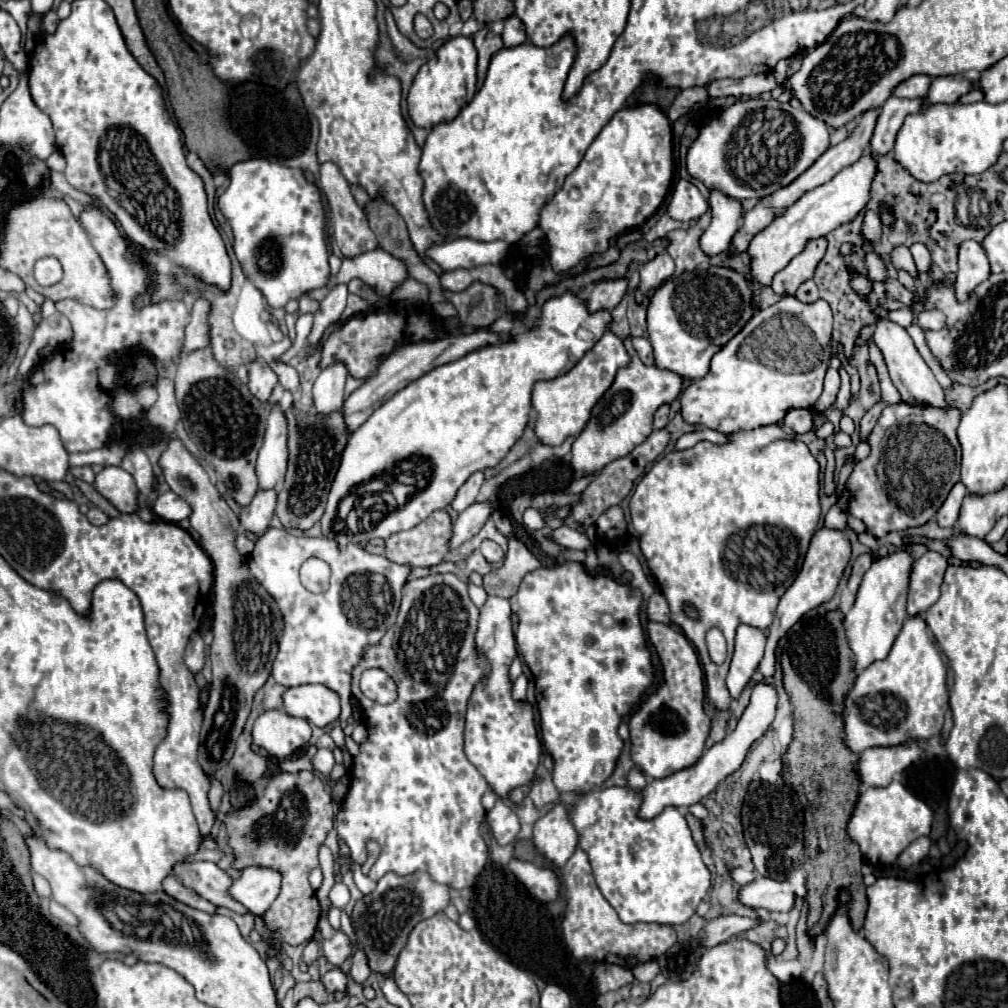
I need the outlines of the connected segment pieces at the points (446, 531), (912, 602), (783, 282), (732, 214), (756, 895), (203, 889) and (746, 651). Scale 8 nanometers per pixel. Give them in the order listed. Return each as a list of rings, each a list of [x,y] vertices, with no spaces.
[[[435,510],[407,532],[391,534],[385,540],[385,558],[397,564],[419,568],[437,566],[447,556],[447,540],[451,536],[451,518],[443,510]]]
[[[925,552],[913,562],[907,594],[907,616],[923,616],[923,612],[937,602],[947,566],[947,558],[939,552]]]
[[[815,238],[809,240],[805,244],[805,248],[781,270],[773,276],[773,290],[777,294],[795,294],[795,290],[799,288],[801,282],[813,278],[817,264],[821,262],[821,258],[825,256],[827,250],[827,238]]]
[[[711,192],[709,206],[713,212],[713,222],[703,232],[699,246],[701,246],[703,254],[713,258],[713,256],[729,250],[731,238],[737,232],[737,220],[743,216],[743,210],[737,200],[727,198],[721,192]]]
[[[755,878],[737,892],[739,902],[749,908],[765,908],[769,912],[789,912],[795,902],[795,894],[789,882],[777,882],[773,878]]]
[[[185,860],[185,862],[177,862],[173,866],[171,874],[181,884],[195,890],[199,896],[213,902],[215,906],[225,906],[237,914],[247,914],[247,910],[227,894],[233,880],[217,864],[213,864],[213,862],[187,862]]]
[[[741,624],[735,634],[735,652],[731,660],[731,670],[727,676],[727,688],[733,698],[737,698],[743,688],[751,682],[765,650],[767,634],[759,628]]]

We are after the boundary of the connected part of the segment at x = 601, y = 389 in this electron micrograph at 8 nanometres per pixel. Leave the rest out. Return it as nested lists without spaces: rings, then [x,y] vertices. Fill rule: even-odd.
[[[611,330],[605,332],[605,336],[563,376],[547,382],[537,382],[531,392],[533,408],[537,410],[535,420],[535,436],[541,444],[547,446],[561,446],[565,438],[581,434],[581,430],[589,422],[589,414],[593,406],[599,402],[599,398],[609,390],[613,384],[613,378],[619,368],[625,368],[629,364],[629,354],[621,342]]]

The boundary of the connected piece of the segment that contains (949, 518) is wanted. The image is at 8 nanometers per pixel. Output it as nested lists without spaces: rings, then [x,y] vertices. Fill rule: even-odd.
[[[957,482],[957,484],[953,486],[953,490],[949,492],[947,500],[943,502],[943,506],[939,508],[937,516],[935,516],[935,520],[937,520],[937,524],[939,524],[941,528],[953,528],[953,526],[955,526],[957,514],[959,514],[959,508],[961,508],[961,502],[963,502],[965,496],[967,496],[965,486],[963,486],[961,482]]]

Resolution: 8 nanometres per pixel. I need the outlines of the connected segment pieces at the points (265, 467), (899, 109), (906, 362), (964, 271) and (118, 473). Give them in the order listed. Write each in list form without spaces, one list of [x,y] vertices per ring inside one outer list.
[[[273,404],[269,410],[267,432],[257,456],[259,490],[279,490],[283,486],[287,468],[287,420]]]
[[[891,96],[885,106],[881,106],[881,118],[877,118],[877,126],[871,138],[871,148],[875,154],[883,156],[887,152],[891,152],[895,136],[905,120],[907,114],[917,114],[925,108],[927,98],[897,98]]]
[[[879,320],[875,336],[873,336],[873,342],[883,352],[889,376],[891,376],[895,388],[901,392],[901,398],[903,398],[905,404],[911,404],[911,406],[933,406],[933,408],[941,408],[941,410],[949,408],[949,404],[945,400],[945,390],[937,382],[937,378],[931,372],[931,368],[921,358],[921,354],[917,352],[911,336],[907,334],[907,330],[903,326],[899,326],[895,322]]]
[[[965,240],[959,244],[959,278],[957,278],[957,298],[965,300],[971,290],[975,290],[991,274],[987,254],[983,246],[975,240]]]
[[[107,466],[103,468],[95,484],[99,494],[103,494],[121,514],[133,514],[139,510],[137,506],[137,486],[129,472],[125,472],[119,466]]]

